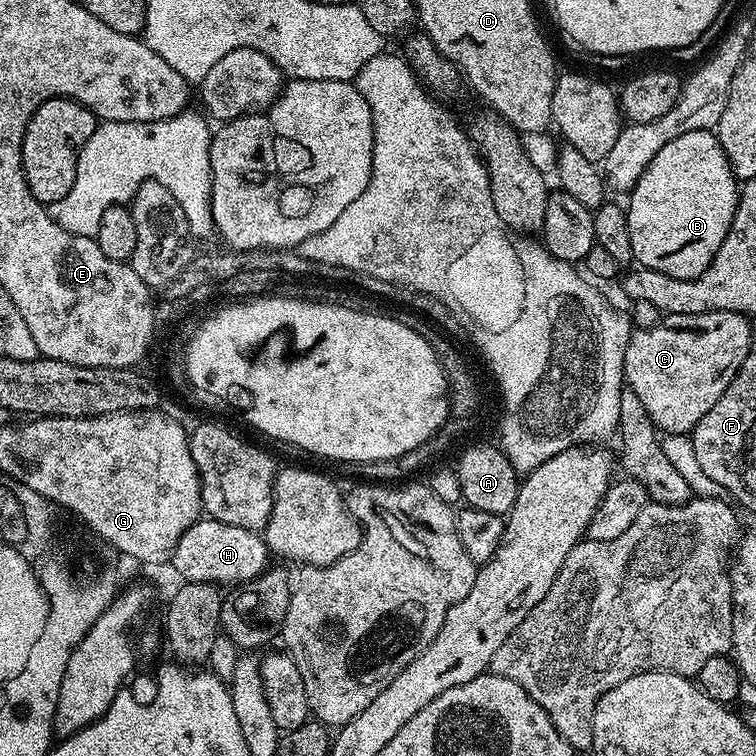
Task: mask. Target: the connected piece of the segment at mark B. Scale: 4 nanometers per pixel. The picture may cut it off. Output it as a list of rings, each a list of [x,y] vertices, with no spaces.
[[[694,130],[690,134],[682,134],[682,138],[666,142],[666,146],[654,154],[642,178],[638,178],[627,197],[626,211],[633,261],[642,268],[662,270],[662,274],[670,274],[670,278],[693,280],[700,276],[702,270],[710,266],[714,254],[718,254],[718,246],[722,246],[734,222],[737,199],[738,181],[732,175],[732,167],[715,131]]]

